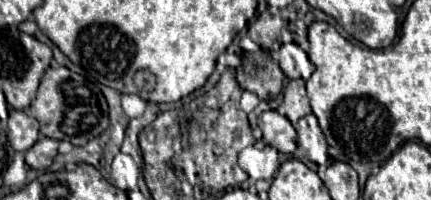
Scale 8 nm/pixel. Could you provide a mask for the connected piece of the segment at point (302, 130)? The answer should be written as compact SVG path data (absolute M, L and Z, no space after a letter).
M308 114L300 118L296 132L298 132L297 149L293 156L297 159L308 158L318 166L328 166L328 144L324 140L316 116Z

